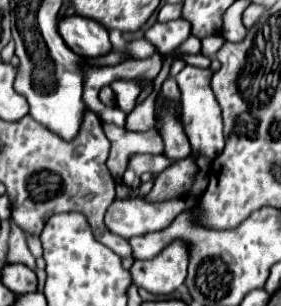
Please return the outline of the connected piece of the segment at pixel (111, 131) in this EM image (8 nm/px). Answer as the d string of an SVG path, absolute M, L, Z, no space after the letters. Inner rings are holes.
M103 124L103 130L111 142L107 168L109 168L111 176L115 178L115 182L121 182L131 156L163 153L163 141L155 128L145 132L127 132L125 128L119 128L113 124Z

